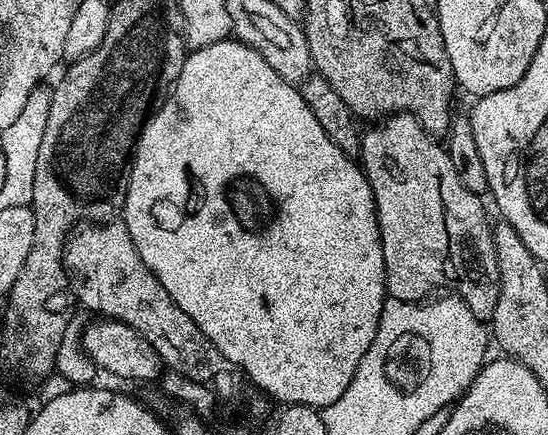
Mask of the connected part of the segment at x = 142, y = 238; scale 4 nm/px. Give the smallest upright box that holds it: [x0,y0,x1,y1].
[122,38,386,409]

